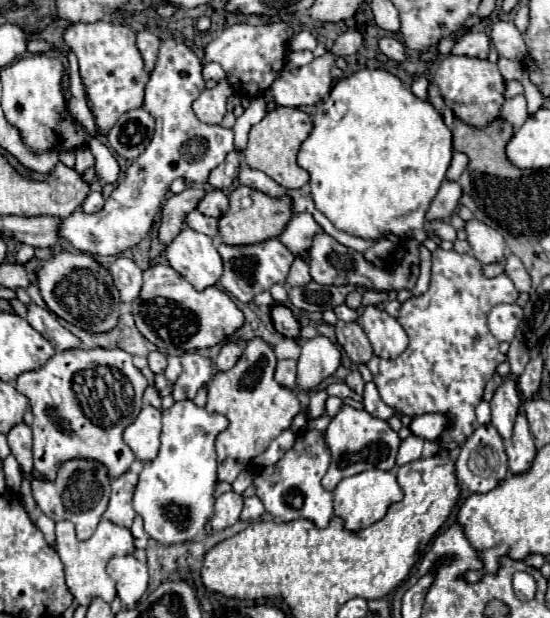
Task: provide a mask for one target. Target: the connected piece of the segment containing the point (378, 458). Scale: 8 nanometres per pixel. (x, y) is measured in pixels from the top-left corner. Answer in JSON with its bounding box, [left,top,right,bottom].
[323,404,401,492]

